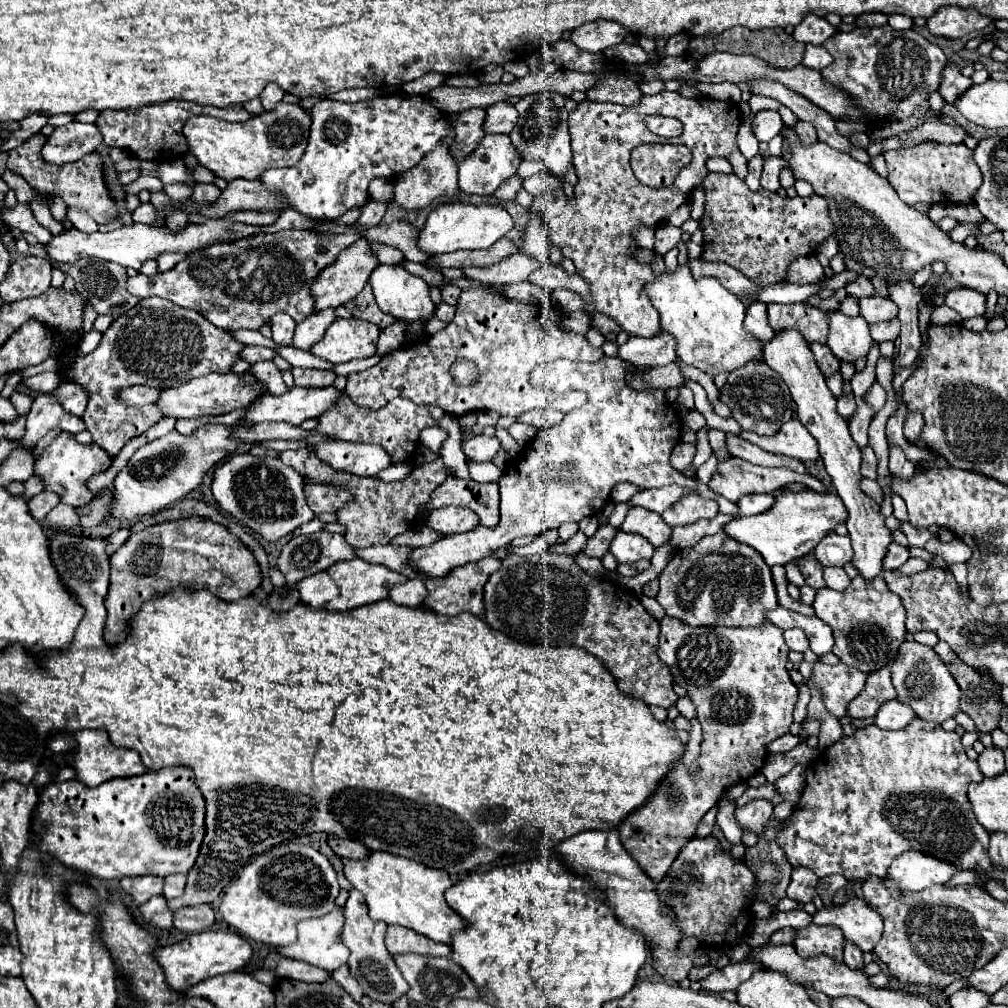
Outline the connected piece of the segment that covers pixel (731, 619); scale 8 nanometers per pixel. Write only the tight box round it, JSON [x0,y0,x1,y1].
[655,532,777,626]

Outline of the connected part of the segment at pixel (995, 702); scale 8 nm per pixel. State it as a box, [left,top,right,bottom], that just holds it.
[933,640,1003,732]

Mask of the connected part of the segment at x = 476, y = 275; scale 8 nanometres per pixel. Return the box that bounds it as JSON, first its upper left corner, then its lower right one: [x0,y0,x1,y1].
[463,252,543,286]

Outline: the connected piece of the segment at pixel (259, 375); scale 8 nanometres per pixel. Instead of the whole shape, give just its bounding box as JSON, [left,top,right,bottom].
[247,360,287,396]

